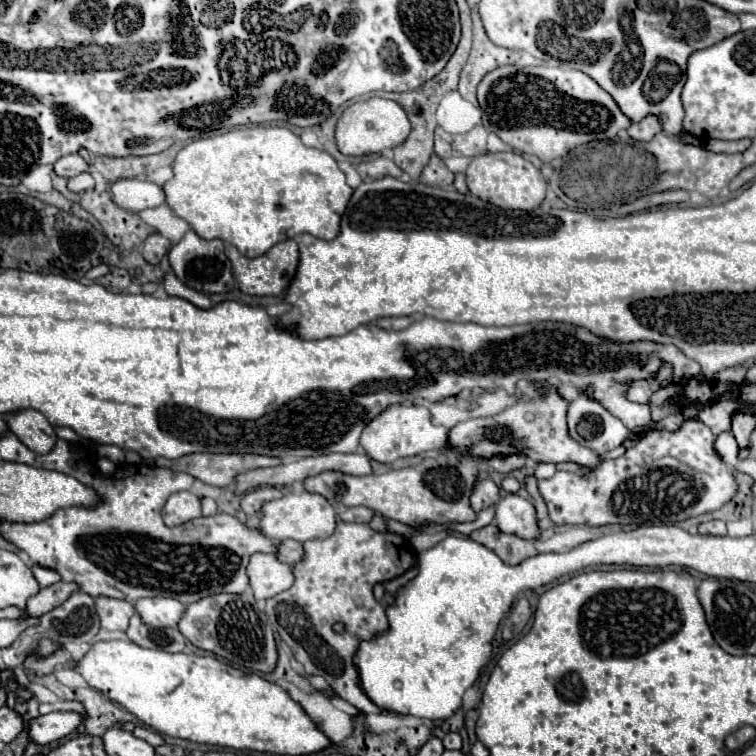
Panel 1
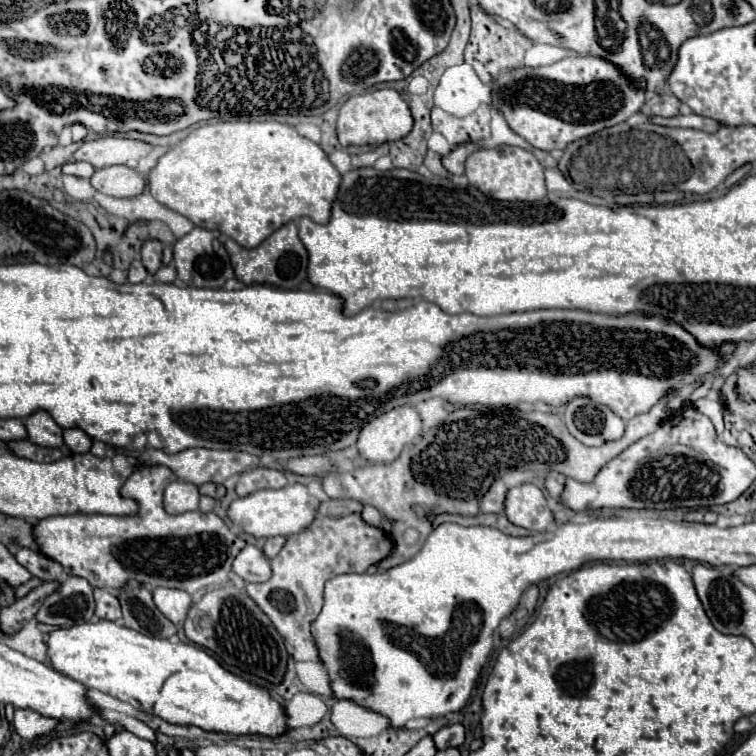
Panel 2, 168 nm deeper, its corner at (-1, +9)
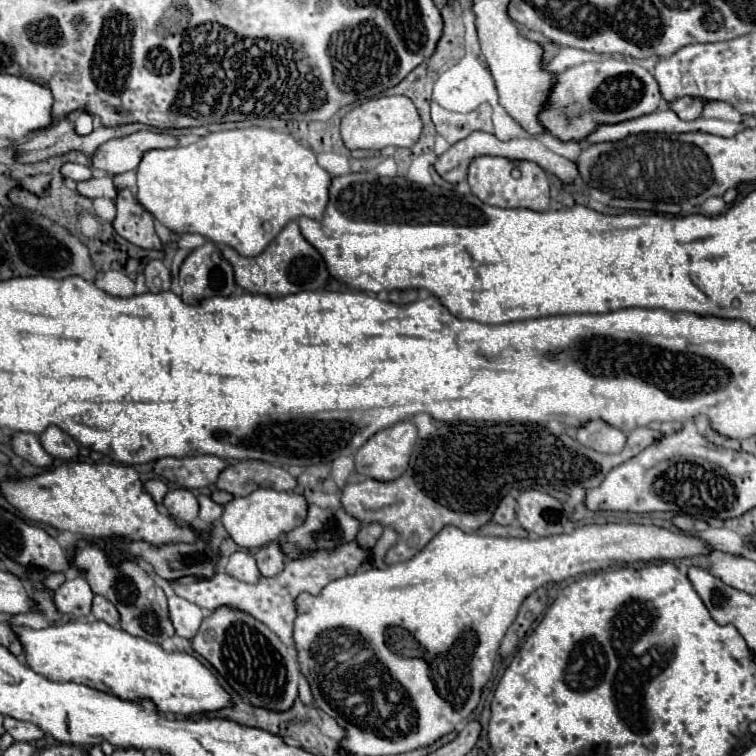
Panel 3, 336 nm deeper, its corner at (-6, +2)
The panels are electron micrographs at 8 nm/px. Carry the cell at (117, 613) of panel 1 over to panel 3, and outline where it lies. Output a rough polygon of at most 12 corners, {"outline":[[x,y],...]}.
{"outline":[[105,596],[93,598],[93,614],[111,626],[121,620]]}

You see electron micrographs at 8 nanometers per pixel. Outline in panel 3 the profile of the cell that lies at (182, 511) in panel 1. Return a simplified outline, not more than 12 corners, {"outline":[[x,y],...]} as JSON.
{"outline":[[171,490],[163,508],[179,522],[199,516],[199,502],[191,490]]}

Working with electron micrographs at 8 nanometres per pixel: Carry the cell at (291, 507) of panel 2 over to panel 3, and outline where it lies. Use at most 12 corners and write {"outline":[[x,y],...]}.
{"outline":[[259,488],[225,504],[239,546],[277,542],[307,518],[303,494]]}

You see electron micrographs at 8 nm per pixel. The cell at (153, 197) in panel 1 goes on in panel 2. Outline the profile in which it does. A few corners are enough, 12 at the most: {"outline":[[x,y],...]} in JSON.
{"outline":[[130,167],[98,169],[90,177],[96,191],[136,197],[146,179]]}

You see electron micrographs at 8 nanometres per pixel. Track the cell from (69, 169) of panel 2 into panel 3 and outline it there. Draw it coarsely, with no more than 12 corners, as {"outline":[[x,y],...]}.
{"outline":[[67,162],[61,168],[65,178],[85,182],[93,178],[91,168]]}

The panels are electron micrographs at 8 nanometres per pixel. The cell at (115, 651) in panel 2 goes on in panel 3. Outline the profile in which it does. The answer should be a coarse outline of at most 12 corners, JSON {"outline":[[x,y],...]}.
{"outline":[[105,622],[15,626],[27,664],[159,714],[233,706],[195,656]]}

